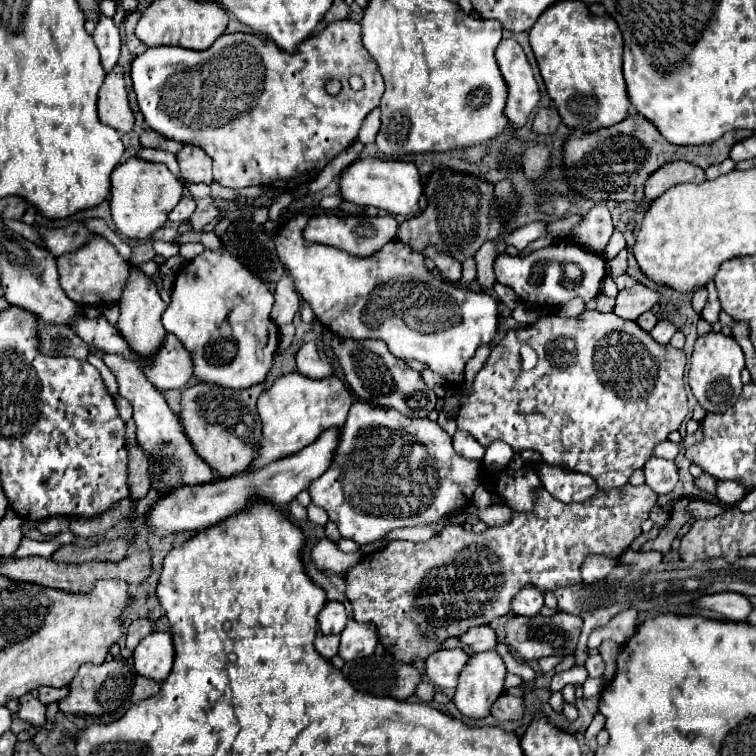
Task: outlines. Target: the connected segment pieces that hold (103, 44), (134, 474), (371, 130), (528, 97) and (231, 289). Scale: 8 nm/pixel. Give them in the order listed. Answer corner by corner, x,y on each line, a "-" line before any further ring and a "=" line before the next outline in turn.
98,12
98,22
94,28
94,42
102,56
102,66
106,72
110,72
120,56
120,32
114,24
114,20
102,12
=
126,424
126,446
128,446
128,454
130,454
130,496
134,500
146,496
146,492
150,490
150,478
148,478
148,470
146,470
146,458
142,456
144,452
140,452
140,444
136,444
136,432
134,432
134,424
=
372,110
372,112
366,116
364,124
362,124
362,130
360,130
358,140
360,140
362,144
372,144
372,142
376,140
376,132
378,132
378,130
380,130
380,110
=
512,38
502,40
498,44
496,60
508,86
508,100
506,100
508,122
512,128
522,128
540,100
532,68
526,60
522,46
=
228,248
204,250
200,256
194,256
176,276
172,288
172,302
162,316
164,328
178,336
194,360
194,376
202,382
242,390
266,380
266,374
272,368
272,358
278,348
278,326
270,320
270,310
274,296
268,286
252,276
252,272
230,254

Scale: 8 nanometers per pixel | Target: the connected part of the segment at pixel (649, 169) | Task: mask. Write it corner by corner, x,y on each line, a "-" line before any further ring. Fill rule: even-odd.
634,114
614,126
600,128
598,132
590,132
590,134
572,132
570,140
564,146
564,166
566,166
564,170
566,170
572,190
580,192
586,198
592,198
596,202
606,202
606,200
642,202
644,182
664,164
674,162
674,160
684,160
684,162
696,164
702,170
706,170
708,164
726,160
730,148
738,140
748,138
750,134
752,134
750,130
732,130
712,144
676,146
664,140
664,136
656,130
656,126
650,124
644,116

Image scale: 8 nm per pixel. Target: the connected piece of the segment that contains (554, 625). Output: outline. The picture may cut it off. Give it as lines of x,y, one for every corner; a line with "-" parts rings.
558,612
556,616
550,618
524,618
524,616
510,616
506,624
506,638
520,654
522,660
532,660
532,658
542,658
542,656
568,656
576,652
576,644
580,638
582,630
582,618
566,612

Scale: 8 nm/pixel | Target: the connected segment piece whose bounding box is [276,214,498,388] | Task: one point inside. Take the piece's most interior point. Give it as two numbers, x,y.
419,315

